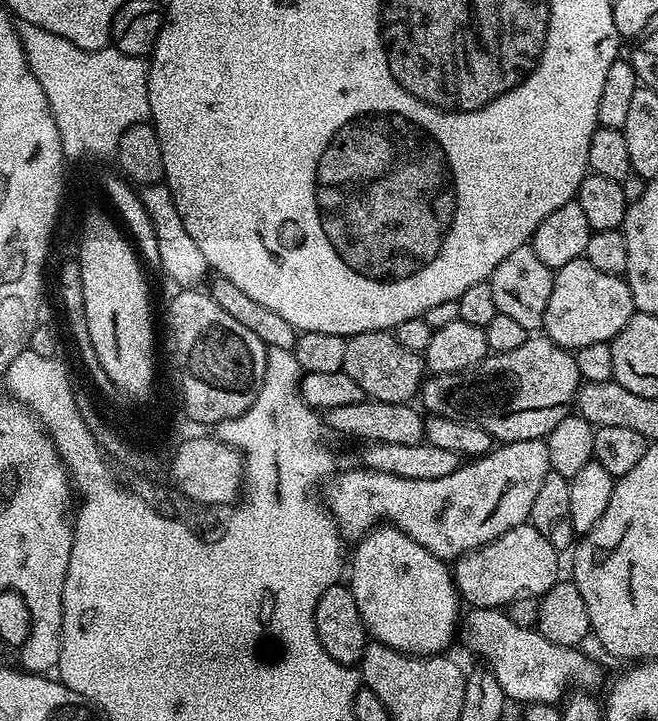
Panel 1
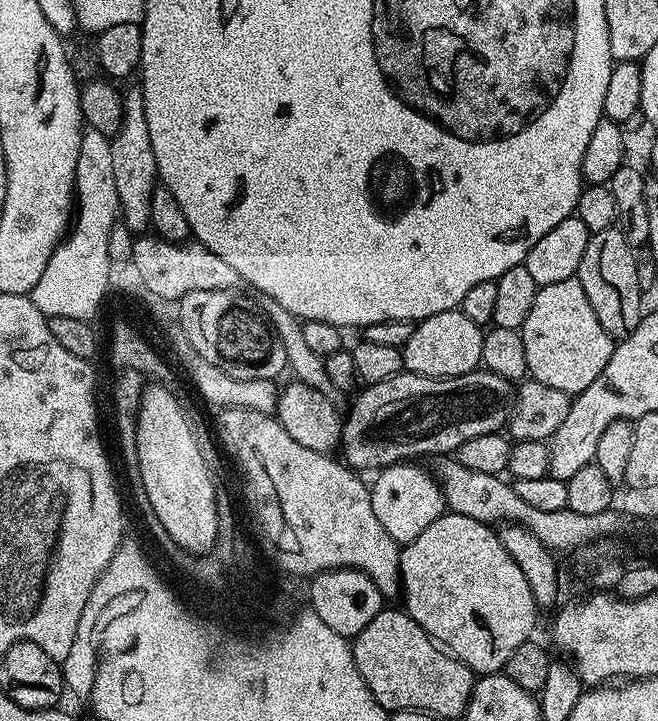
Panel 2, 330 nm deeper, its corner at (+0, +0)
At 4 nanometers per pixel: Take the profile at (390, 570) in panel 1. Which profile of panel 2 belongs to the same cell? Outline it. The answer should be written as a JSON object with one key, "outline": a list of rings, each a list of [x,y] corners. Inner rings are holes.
{"outline":[[[416,462],[389,464],[375,473],[376,481],[371,481],[372,505],[378,522],[386,529],[386,534],[394,538],[397,544],[409,544],[430,522],[443,516],[446,511],[444,492],[440,489],[440,481],[431,471],[423,472]]]}

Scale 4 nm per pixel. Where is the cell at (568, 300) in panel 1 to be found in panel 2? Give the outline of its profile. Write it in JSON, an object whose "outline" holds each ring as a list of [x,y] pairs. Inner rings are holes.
{"outline":[[[576,276],[566,278],[566,282],[539,285],[534,306],[530,306],[530,314],[518,331],[522,346],[526,346],[528,376],[542,386],[562,390],[569,398],[584,392],[606,370],[614,347],[613,336],[598,322],[598,314],[594,314],[594,306],[590,306],[590,298],[586,298],[586,290]]]}

